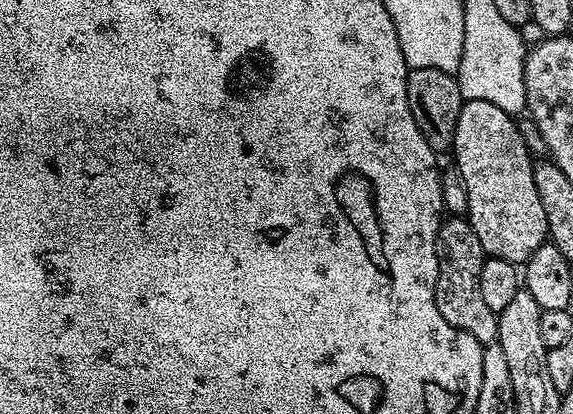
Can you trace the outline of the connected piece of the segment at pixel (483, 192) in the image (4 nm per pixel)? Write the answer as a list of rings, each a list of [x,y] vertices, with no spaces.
[[[464,102],[459,111],[459,123],[455,127],[451,157],[457,160],[455,168],[461,174],[467,191],[467,220],[475,235],[479,235],[479,243],[485,254],[514,263],[528,261],[532,253],[546,244],[549,224],[543,203],[539,199],[539,190],[535,187],[535,158],[523,143],[523,135],[519,135],[516,120],[494,103]]]

